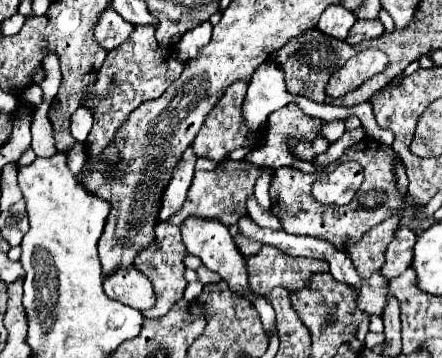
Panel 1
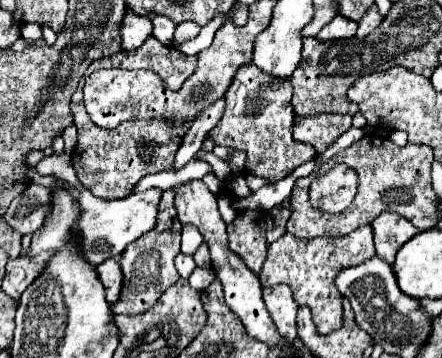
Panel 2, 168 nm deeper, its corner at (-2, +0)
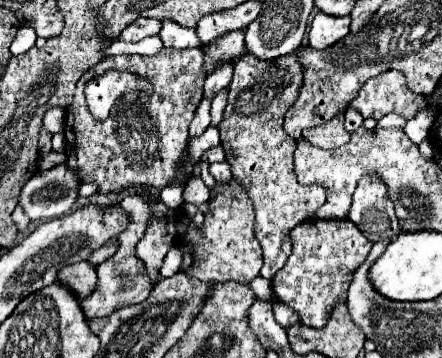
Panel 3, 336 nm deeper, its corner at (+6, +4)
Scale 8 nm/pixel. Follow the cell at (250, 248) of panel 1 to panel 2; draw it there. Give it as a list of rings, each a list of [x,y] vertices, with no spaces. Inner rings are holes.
[[[258,210],[236,212],[234,222],[228,224],[228,248],[240,256],[254,274],[260,272],[268,254],[268,246],[264,220]]]

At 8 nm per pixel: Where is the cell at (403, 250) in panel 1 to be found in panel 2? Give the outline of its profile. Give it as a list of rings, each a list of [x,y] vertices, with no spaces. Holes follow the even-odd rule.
[[[382,212],[372,220],[372,230],[374,230],[374,246],[376,254],[392,264],[396,252],[412,238],[418,234],[418,228],[414,228],[408,220],[394,212]]]

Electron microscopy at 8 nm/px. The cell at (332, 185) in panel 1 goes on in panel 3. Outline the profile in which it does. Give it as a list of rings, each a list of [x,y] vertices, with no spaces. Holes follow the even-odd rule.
[[[242,54],[234,62],[234,76],[228,86],[228,106],[218,124],[226,162],[232,166],[236,182],[246,190],[254,202],[256,238],[264,252],[264,266],[260,276],[272,278],[290,256],[290,230],[304,222],[316,208],[326,202],[326,188],[320,184],[300,186],[294,174],[296,140],[284,128],[284,114],[296,100],[300,88],[302,68],[296,56],[280,56],[280,60],[264,62],[252,54]]]

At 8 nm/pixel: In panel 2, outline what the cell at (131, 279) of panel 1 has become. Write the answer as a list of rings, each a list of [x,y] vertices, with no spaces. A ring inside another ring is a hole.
[[[106,260],[104,264],[96,266],[98,278],[104,284],[106,290],[106,300],[118,300],[120,290],[122,290],[122,270],[116,260]]]

